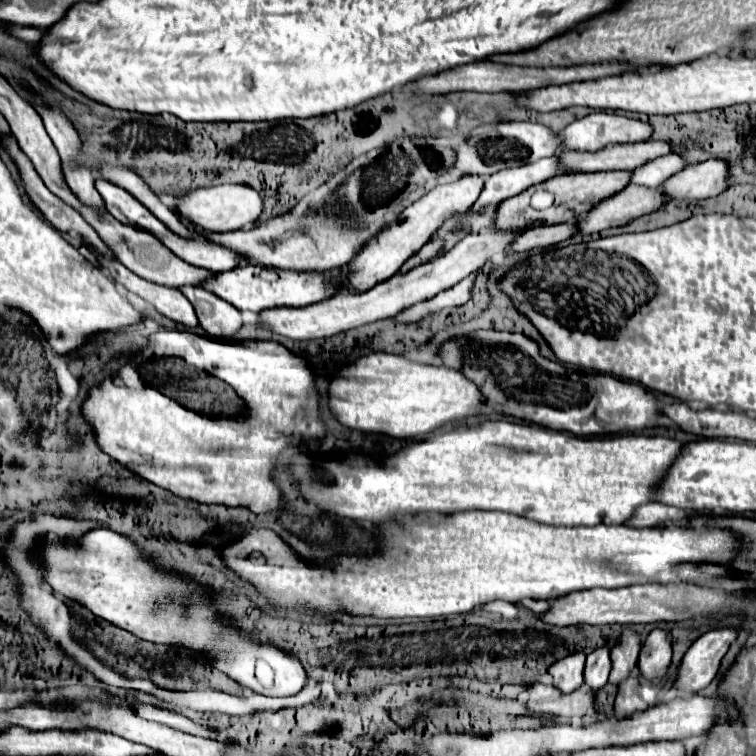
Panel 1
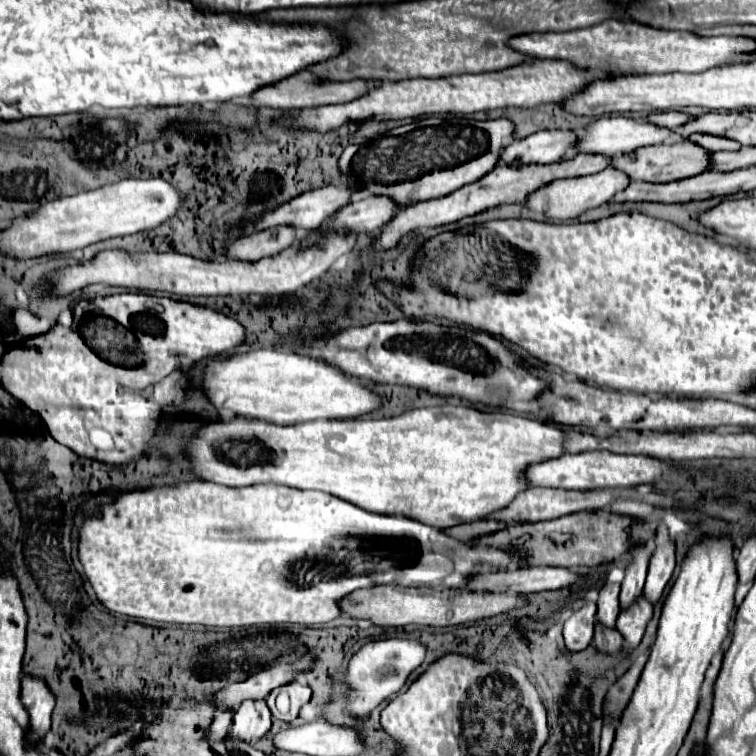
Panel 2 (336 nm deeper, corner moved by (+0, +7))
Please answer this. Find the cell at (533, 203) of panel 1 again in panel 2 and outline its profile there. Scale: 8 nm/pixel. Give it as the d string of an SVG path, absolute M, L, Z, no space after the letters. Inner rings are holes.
M678 139L678 141L664 143L664 145L640 147L634 153L612 159L610 165L614 169L624 171L630 179L636 179L636 181L670 183L670 181L678 181L678 179L686 179L686 177L694 177L694 175L704 173L708 169L708 165L710 165L710 151L702 149L700 145L694 145L690 139L684 139L684 141Z

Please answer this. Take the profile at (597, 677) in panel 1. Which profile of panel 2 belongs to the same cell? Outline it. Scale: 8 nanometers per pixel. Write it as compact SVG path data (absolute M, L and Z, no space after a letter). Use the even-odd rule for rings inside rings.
M606 581L600 589L600 597L598 597L598 613L596 619L598 623L606 625L606 627L614 627L616 617L620 613L620 601L618 601L618 593L620 593L620 583L610 583Z

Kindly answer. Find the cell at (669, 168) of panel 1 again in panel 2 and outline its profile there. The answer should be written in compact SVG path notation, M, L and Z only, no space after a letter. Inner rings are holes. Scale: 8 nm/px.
M696 133L692 135L692 141L710 149L710 151L736 151L740 147L738 141L728 139L728 137L718 137L718 135L708 135L708 133Z

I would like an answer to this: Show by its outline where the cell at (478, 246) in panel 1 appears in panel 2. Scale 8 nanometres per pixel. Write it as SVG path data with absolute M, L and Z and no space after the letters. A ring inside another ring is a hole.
M606 167L604 171L594 173L594 175L584 175L584 177L574 177L574 179L556 179L550 185L532 193L526 201L526 207L536 213L546 215L548 219L552 219L556 223L572 221L580 213L594 209L594 207L600 207L602 203L608 203L618 191L626 189L628 185L630 185L630 177L626 177L626 173L612 169L612 167Z

